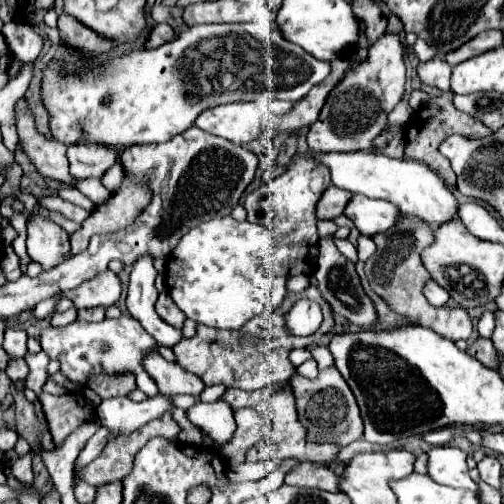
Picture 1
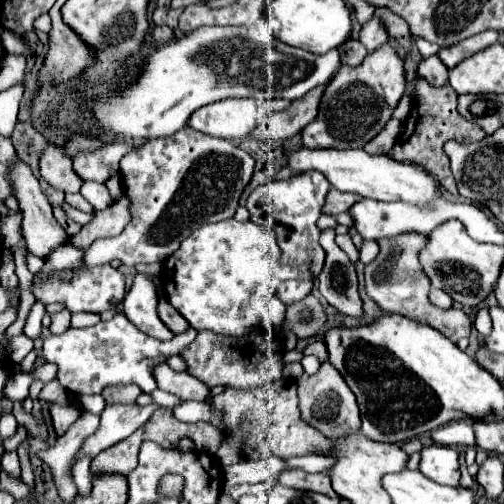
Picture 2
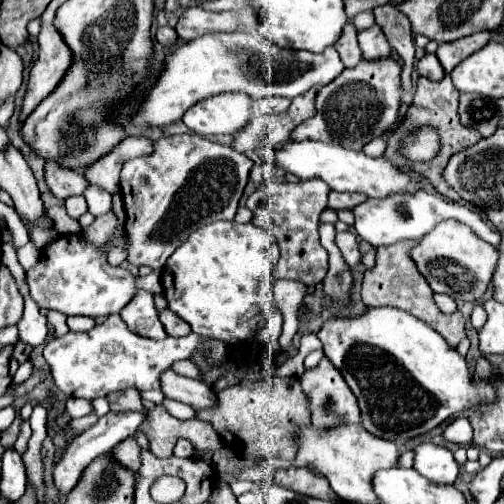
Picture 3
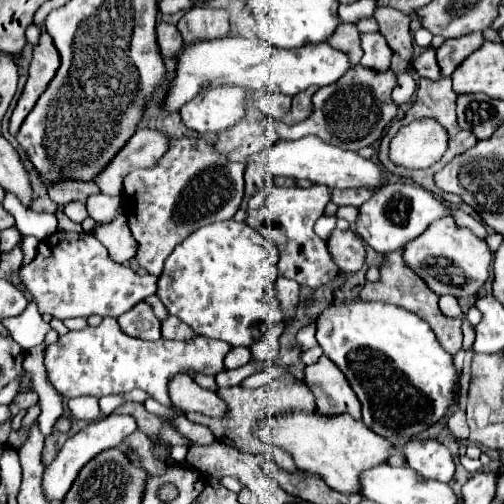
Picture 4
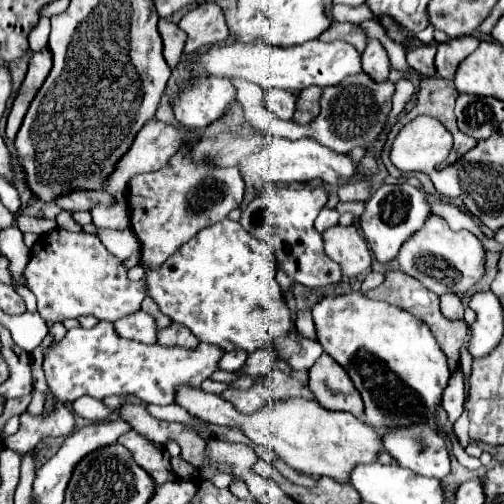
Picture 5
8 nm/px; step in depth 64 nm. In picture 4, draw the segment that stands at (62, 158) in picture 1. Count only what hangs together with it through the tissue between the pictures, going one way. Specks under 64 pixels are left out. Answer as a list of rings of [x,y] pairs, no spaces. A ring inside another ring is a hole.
[[[60,180],[60,182],[54,182],[54,184],[48,186],[50,198],[60,206],[64,206],[72,200],[86,202],[86,198],[90,194],[96,194],[96,192],[100,192],[96,188],[96,184],[94,182],[84,182],[84,180]]]

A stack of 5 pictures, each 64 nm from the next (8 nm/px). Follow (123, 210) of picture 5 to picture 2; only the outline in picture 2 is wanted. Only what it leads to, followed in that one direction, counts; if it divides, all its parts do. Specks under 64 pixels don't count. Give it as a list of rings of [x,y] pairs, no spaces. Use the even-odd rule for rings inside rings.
[[[92,180],[84,182],[80,188],[80,194],[94,206],[94,210],[104,210],[108,206],[108,202],[112,202],[106,186],[100,182],[92,182]]]

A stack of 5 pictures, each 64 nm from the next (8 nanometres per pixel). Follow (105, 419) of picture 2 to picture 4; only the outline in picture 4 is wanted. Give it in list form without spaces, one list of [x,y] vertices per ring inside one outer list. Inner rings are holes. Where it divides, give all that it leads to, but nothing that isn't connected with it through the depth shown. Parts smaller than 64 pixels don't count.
[[[110,414],[110,416],[100,418],[100,420],[90,422],[84,430],[80,430],[72,438],[68,438],[68,442],[62,446],[62,450],[54,458],[54,462],[50,466],[46,466],[46,470],[44,470],[44,492],[46,492],[46,498],[50,502],[52,500],[62,500],[66,496],[66,492],[70,490],[72,482],[76,480],[78,472],[84,468],[84,464],[88,464],[94,456],[98,456],[100,452],[104,452],[108,448],[118,448],[122,444],[122,440],[126,436],[130,436],[134,430],[136,430],[134,416]]]

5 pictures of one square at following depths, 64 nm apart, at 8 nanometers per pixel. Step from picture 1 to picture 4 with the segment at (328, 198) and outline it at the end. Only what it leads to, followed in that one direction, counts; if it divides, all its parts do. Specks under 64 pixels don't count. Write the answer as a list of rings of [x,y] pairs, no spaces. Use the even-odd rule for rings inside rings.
[[[354,188],[354,190],[332,190],[332,202],[336,206],[360,206],[364,200],[370,198],[370,192],[366,188]]]

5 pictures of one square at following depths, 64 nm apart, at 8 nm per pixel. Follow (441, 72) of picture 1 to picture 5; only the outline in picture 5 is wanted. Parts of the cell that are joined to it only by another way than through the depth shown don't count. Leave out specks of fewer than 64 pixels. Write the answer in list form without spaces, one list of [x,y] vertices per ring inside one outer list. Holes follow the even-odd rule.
[[[428,44],[428,46],[420,46],[416,50],[408,50],[406,60],[408,60],[408,66],[414,68],[418,74],[432,78],[432,76],[436,76],[434,54],[436,54],[436,46]]]

